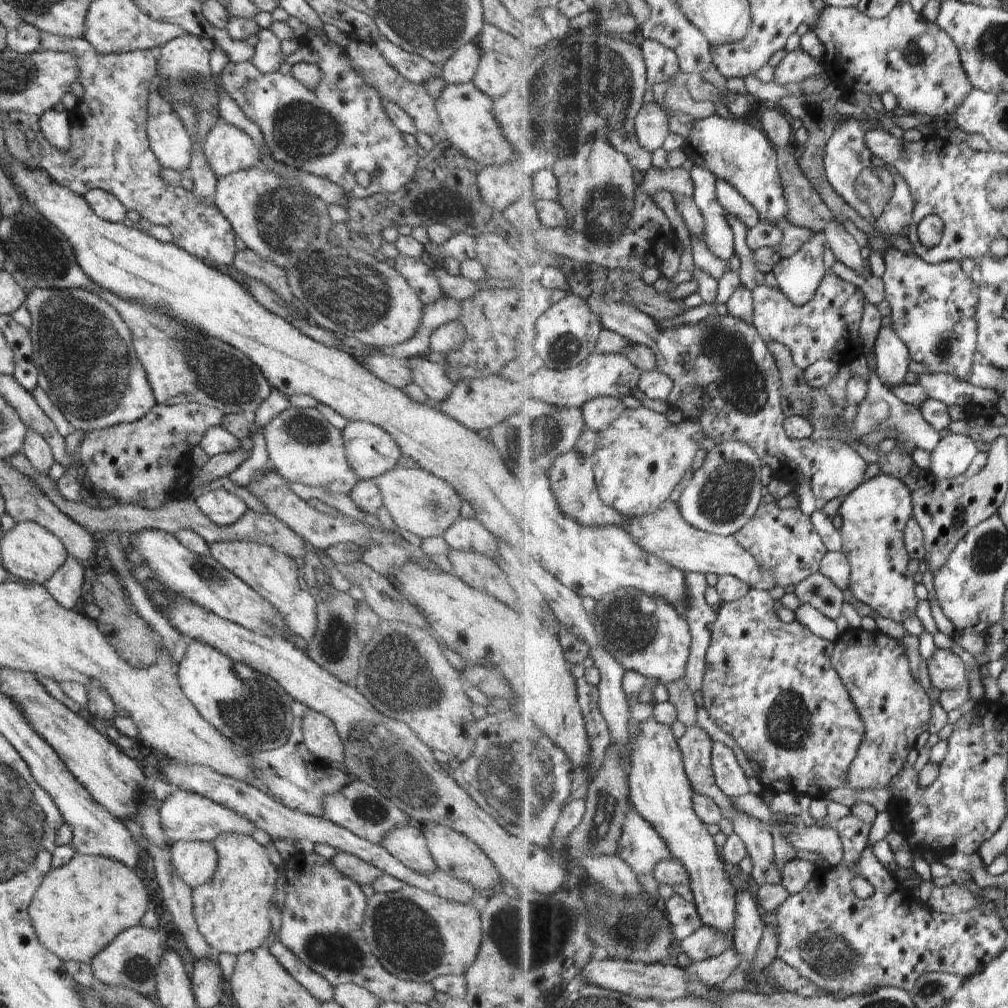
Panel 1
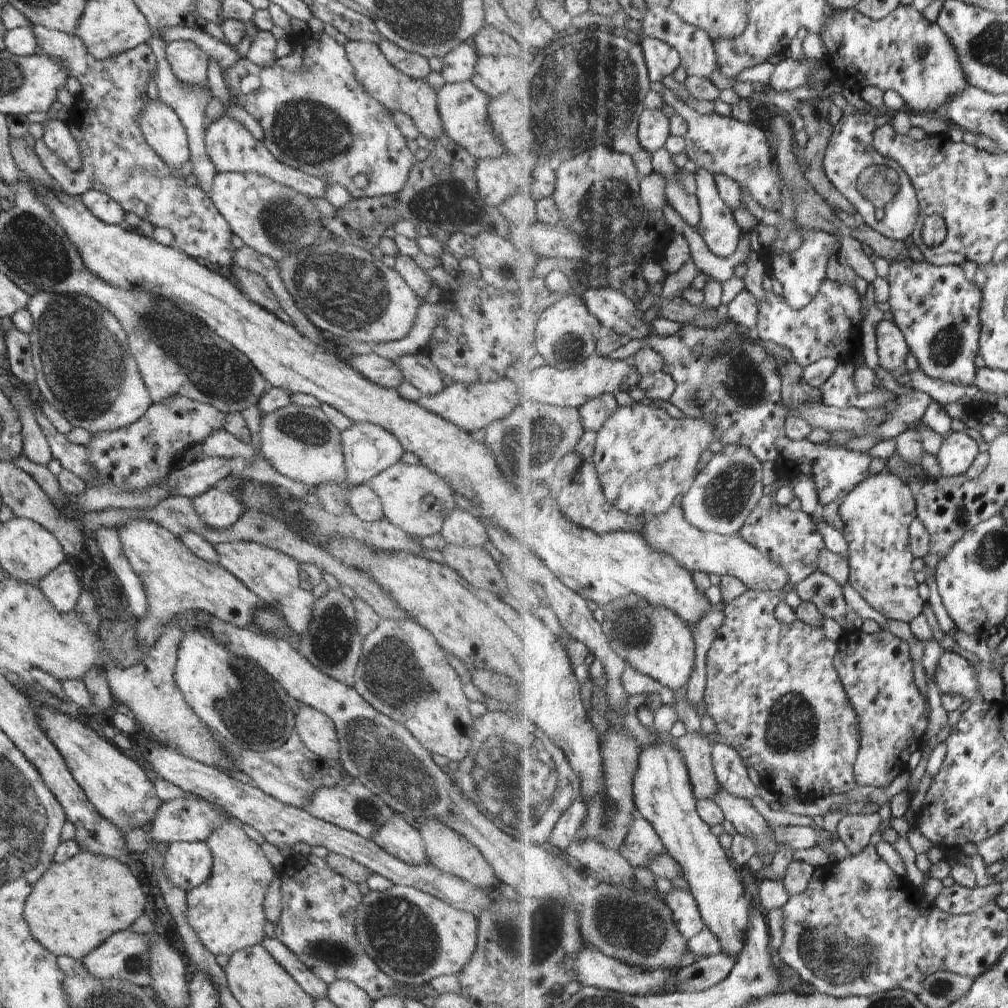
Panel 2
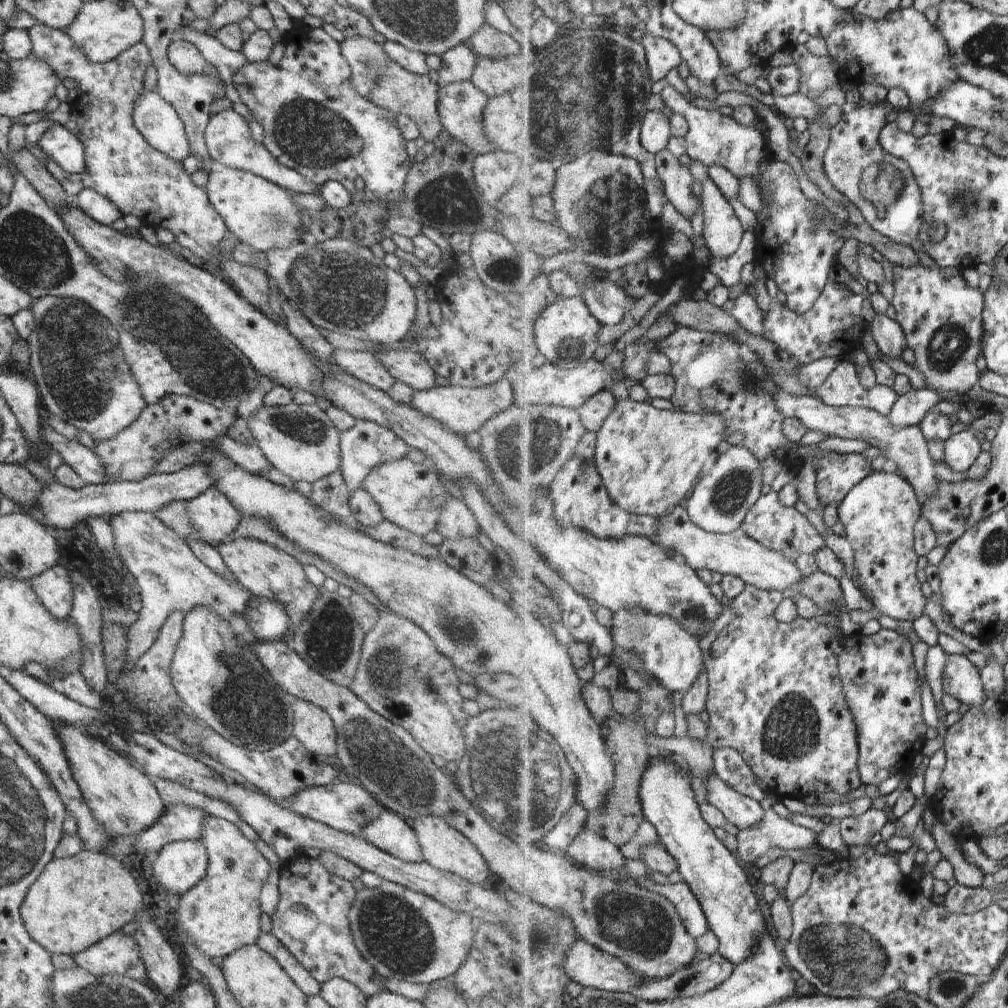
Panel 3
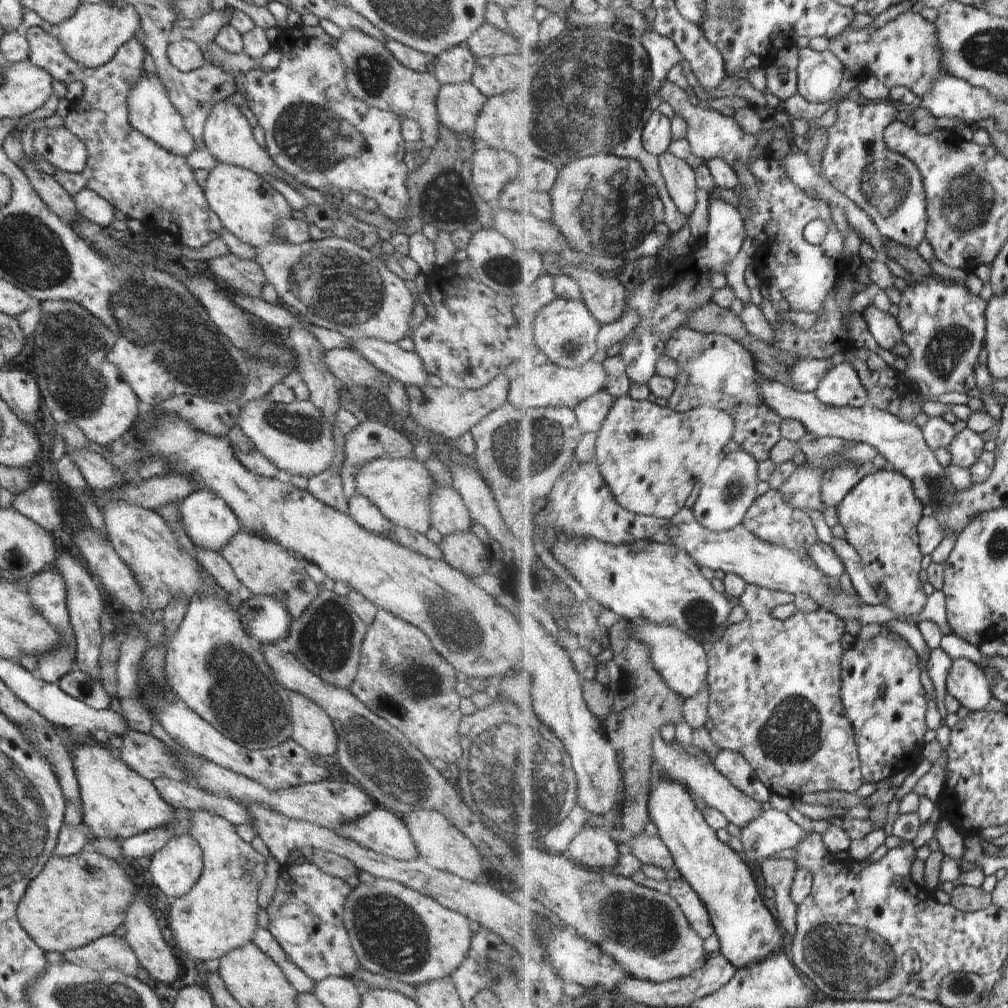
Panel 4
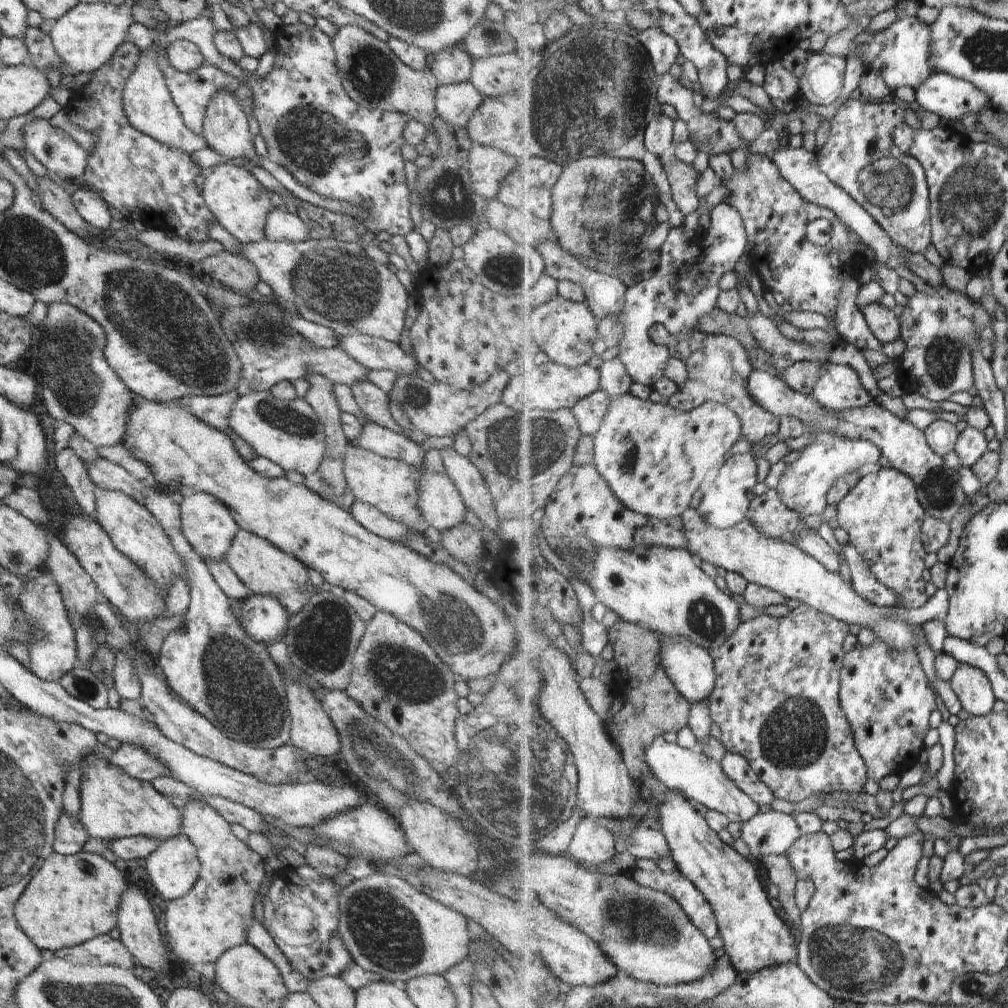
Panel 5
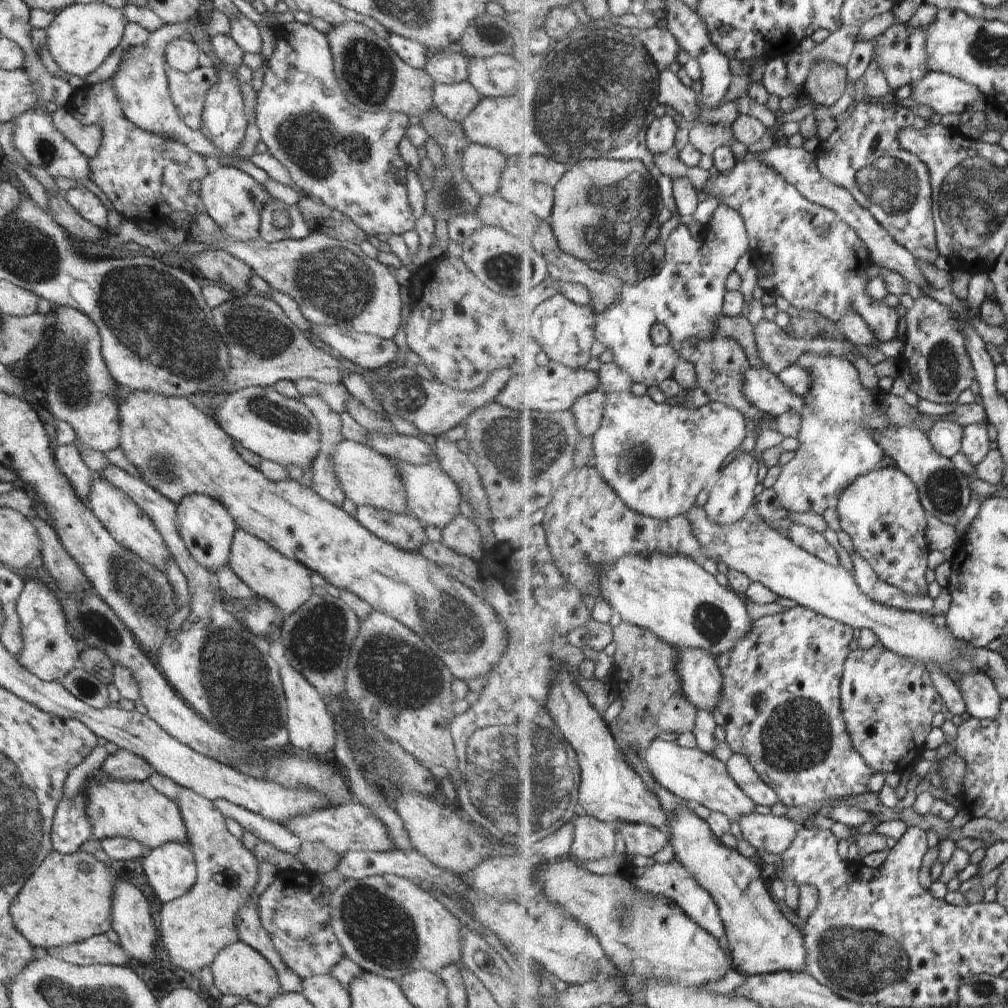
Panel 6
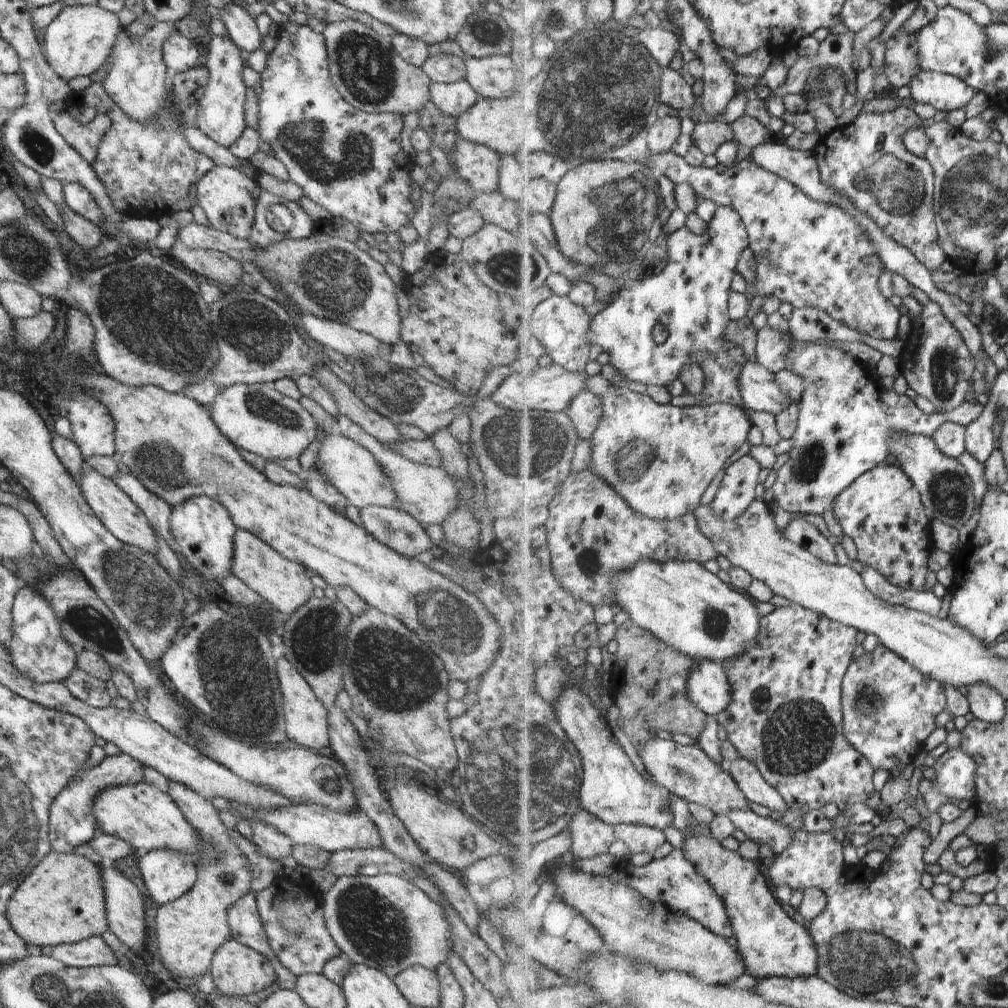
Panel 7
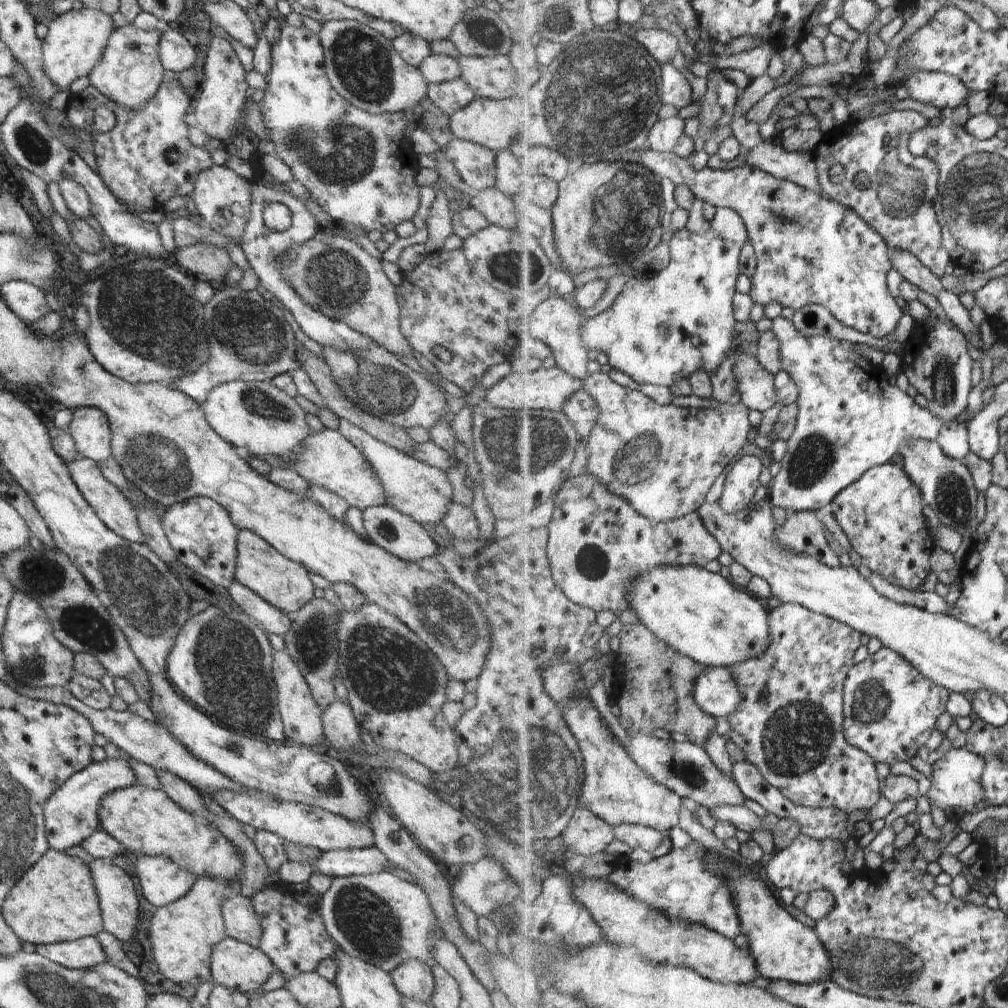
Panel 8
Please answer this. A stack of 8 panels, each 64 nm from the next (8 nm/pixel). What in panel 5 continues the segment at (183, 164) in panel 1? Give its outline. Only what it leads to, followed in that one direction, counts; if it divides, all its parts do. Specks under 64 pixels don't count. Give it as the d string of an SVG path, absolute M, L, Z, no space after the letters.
M209 13L184 21L175 28L168 27L166 32L161 35L160 39L154 40L153 44L148 48L148 51L141 52L138 62L131 63L131 67L125 71L126 78L123 86L123 109L125 110L129 123L137 128L140 132L147 134L164 144L164 146L188 153L191 155L197 150L206 148L207 144L203 135L195 135L182 120L180 111L173 103L173 98L170 96L164 75L160 72L159 64L157 63L156 49L164 49L168 44L177 40L193 42L203 54L203 58L208 60L210 65L216 66L226 74L232 75L238 80L245 79L250 73L243 71L234 61L222 56L218 52L213 41L214 21Z

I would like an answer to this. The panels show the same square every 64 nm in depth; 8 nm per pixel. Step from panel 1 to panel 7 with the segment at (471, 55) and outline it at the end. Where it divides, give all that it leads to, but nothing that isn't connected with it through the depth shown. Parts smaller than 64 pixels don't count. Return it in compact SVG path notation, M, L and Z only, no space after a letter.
M447 53L430 55L423 64L422 70L431 81L437 83L455 83L466 76L463 59Z

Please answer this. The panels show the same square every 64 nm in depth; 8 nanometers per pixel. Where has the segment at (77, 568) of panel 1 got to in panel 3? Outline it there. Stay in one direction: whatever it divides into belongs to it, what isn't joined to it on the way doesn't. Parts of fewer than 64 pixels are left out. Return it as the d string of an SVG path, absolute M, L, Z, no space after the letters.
M53 566L28 583L55 619L64 620L69 616L73 607L73 584L68 568Z

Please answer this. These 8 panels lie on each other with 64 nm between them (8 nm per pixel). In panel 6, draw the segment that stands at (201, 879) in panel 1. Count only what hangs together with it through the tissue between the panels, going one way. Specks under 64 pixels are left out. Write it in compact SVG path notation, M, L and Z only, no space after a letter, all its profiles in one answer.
M170 841L150 849L142 866L162 904L184 896L196 884L197 866L189 843Z

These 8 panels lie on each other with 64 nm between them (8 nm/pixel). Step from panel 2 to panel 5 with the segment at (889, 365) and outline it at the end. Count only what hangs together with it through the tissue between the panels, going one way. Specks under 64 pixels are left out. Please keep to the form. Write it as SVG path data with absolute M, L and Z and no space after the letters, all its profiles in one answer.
M872 303L862 308L868 326L876 333L882 343L896 342L901 334L901 317L880 303Z

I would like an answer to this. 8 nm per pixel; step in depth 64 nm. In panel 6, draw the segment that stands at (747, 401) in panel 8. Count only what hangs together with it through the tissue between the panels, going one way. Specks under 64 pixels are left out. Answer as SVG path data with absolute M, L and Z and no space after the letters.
M752 366L746 372L744 394L753 406L777 418L787 412L802 414L807 410L806 396L796 394L768 367Z

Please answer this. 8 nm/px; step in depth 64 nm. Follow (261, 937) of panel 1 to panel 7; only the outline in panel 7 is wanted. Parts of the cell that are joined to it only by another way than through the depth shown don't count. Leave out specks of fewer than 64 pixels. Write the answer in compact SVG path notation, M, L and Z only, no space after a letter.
M169 781L167 793L199 836L215 851L219 851L215 859L197 864L194 886L180 898L160 905L155 917L158 950L166 970L174 976L198 980L204 974L210 973L211 960L218 948L228 939L232 939L227 912L250 892L252 875L247 867L246 855L230 837L211 801L176 781Z

